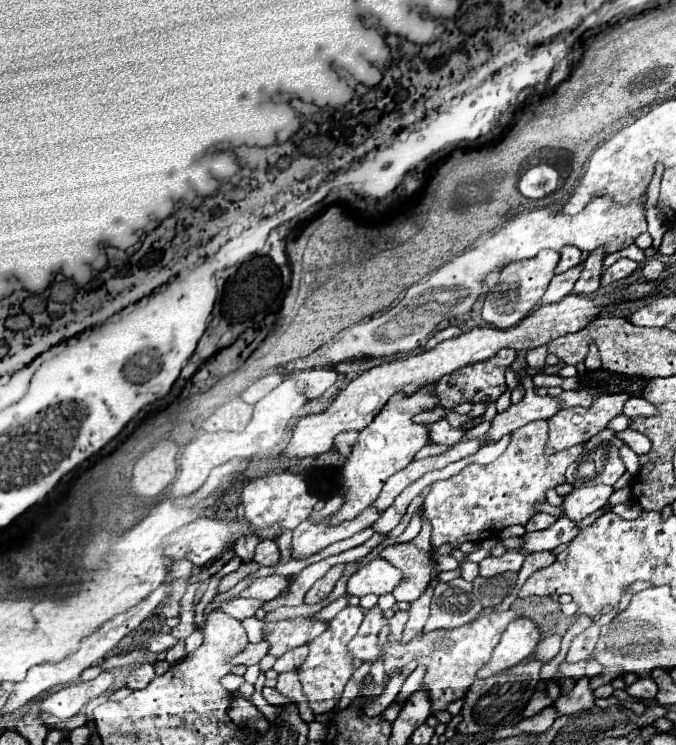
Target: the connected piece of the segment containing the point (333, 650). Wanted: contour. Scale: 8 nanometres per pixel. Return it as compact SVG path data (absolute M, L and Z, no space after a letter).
M360 605L356 607L346 607L342 609L328 625L328 631L324 631L324 635L312 639L312 643L308 643L308 657L306 661L298 667L298 675L300 675L300 683L302 683L302 693L310 705L310 709L314 711L314 715L318 713L328 713L332 711L344 691L344 685L348 683L348 679L354 673L354 665L352 665L352 655L348 655L348 643L352 641L352 637L358 633L358 627L364 619L364 609Z

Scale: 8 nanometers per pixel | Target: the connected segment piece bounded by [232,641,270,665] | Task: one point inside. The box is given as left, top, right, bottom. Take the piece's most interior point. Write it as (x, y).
(252, 654)

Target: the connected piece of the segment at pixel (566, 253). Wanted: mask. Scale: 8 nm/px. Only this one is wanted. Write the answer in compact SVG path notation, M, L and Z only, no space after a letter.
M564 247L562 249L562 257L560 257L560 263L556 267L556 275L576 267L578 263L582 263L582 251L576 249L576 247Z

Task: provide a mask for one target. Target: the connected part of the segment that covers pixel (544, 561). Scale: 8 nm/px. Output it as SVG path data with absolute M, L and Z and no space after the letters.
M542 551L542 553L528 553L528 555L526 555L526 563L524 563L524 567L520 569L520 573L518 573L516 589L520 589L520 587L524 585L524 581L526 581L534 571L552 565L554 559L556 559L556 557L554 557L550 551L546 551L546 553L544 553L544 551Z

